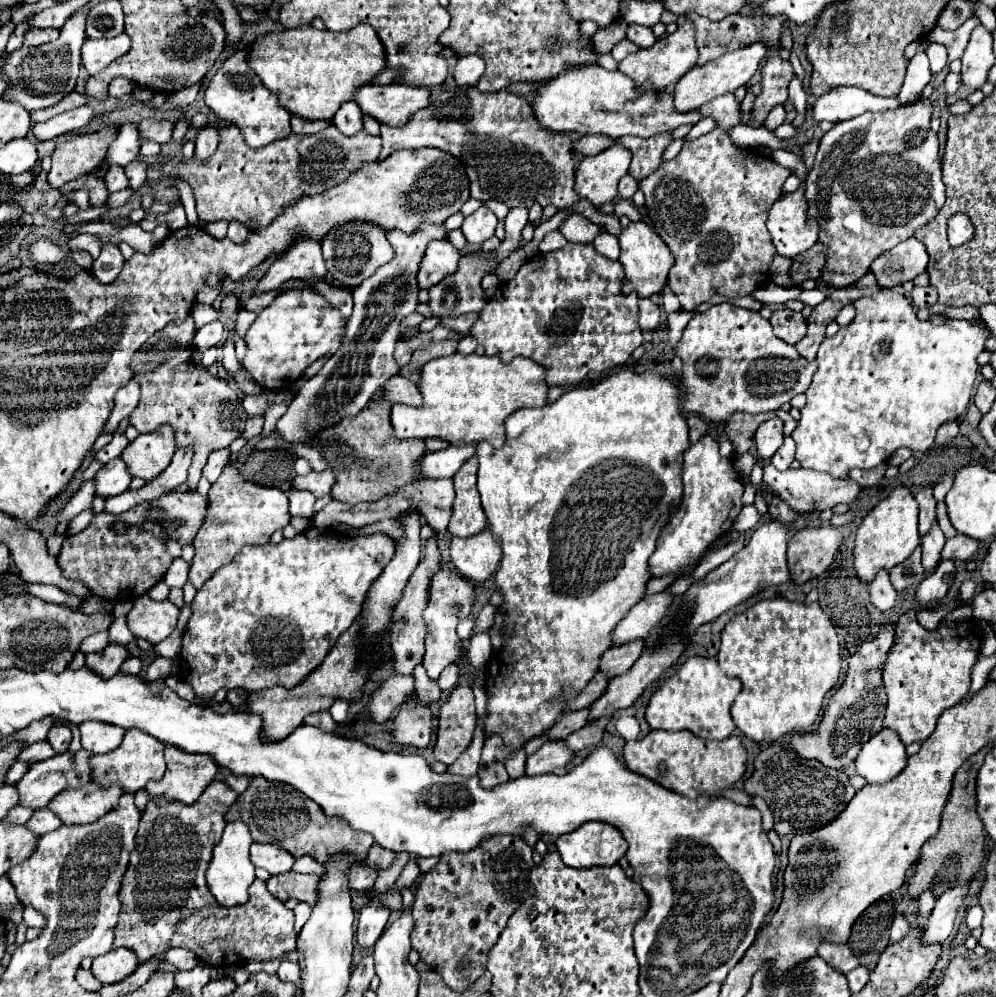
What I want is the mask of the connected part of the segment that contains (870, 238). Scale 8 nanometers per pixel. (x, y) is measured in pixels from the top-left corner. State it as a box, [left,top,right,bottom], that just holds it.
[805,98,945,288]

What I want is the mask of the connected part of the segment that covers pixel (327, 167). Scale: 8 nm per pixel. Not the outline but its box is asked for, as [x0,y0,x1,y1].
[163,124,381,230]

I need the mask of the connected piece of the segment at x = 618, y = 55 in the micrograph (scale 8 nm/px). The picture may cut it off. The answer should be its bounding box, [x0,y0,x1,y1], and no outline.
[611,38,639,62]

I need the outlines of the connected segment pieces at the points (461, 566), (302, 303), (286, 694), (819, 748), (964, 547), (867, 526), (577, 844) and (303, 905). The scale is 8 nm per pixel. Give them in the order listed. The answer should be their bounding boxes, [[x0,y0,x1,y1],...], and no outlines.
[[449,528,501,582],[243,288,345,390],[245,618,369,742],[789,626,895,770],[941,534,979,560],[853,486,919,582],[557,822,627,868],[293,902,311,932]]

